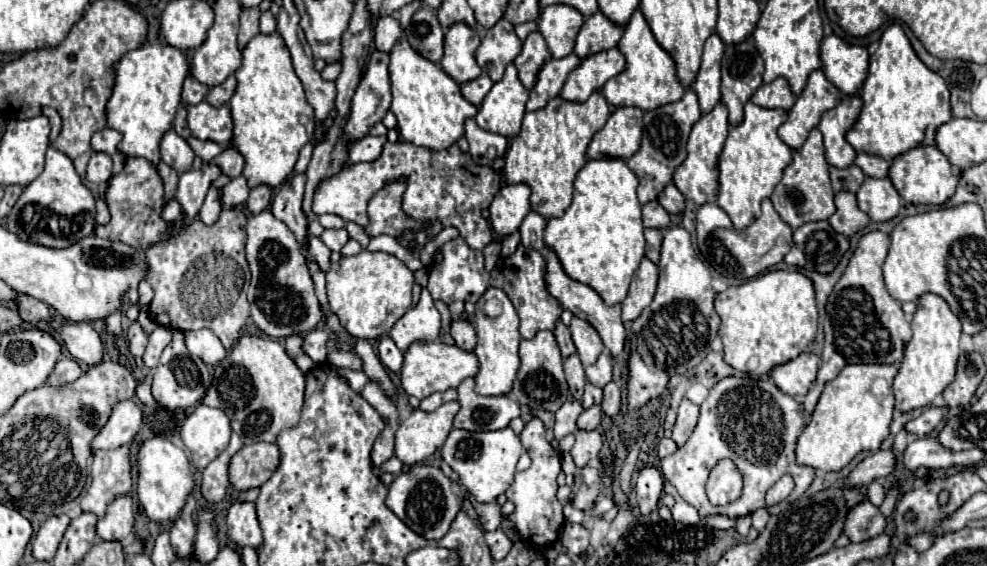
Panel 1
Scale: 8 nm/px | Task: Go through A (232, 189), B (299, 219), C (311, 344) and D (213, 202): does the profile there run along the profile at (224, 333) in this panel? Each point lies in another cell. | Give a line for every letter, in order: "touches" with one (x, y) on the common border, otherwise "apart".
A: touches (232, 207)
B: apart
C: apart
D: touches (213, 223)

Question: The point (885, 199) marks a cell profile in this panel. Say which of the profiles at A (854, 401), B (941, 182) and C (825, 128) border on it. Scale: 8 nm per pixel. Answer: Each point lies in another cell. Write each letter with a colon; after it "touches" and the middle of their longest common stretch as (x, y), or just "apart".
A: apart
B: touches (896, 190)
C: apart

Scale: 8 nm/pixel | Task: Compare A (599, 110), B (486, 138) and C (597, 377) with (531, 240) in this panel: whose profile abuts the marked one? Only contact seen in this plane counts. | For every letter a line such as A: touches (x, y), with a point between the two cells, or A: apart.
A: touches (538, 214)
B: apart
C: apart

